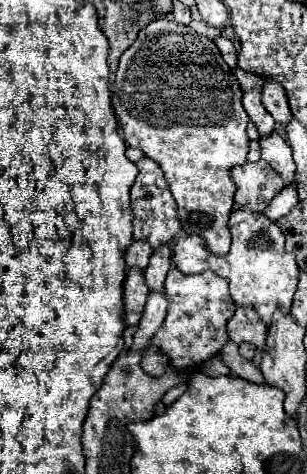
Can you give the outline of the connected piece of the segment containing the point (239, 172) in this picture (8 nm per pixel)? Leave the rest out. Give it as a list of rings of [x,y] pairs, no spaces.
[[[264,160],[232,168],[232,178],[236,184],[236,208],[254,212],[264,212],[270,200],[284,188],[282,178]]]

